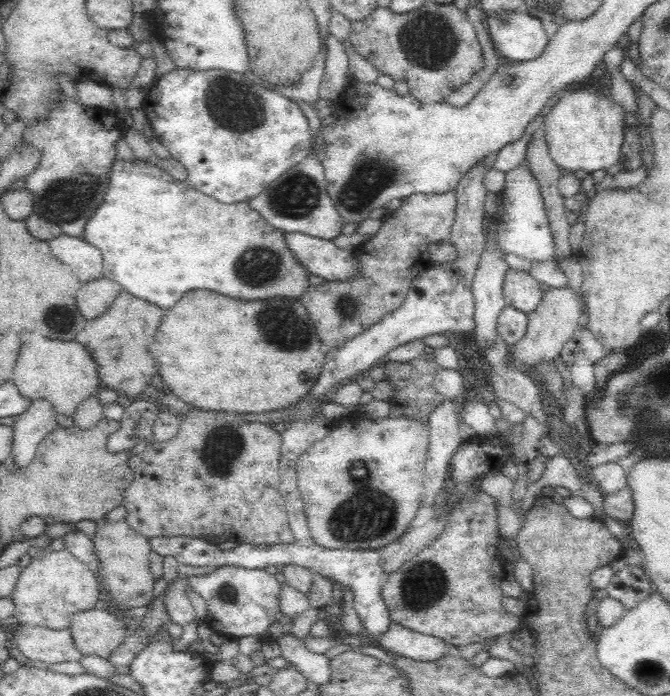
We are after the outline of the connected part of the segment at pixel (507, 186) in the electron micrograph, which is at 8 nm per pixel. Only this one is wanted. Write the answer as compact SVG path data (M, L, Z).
M521 163L521 165L518 165L516 168L513 168L513 170L506 172L505 183L502 191L503 205L501 206L501 211L503 213L499 216L500 224L498 224L497 229L495 230L495 241L497 242L497 245L505 251L505 254L517 254L518 256L521 256L522 258L525 258L526 260L529 260L532 263L544 262L544 260L550 260L550 258L555 257L553 234L551 228L549 227L548 217L546 216L546 209L544 209L544 201L542 201L542 195L540 194L540 185L538 185L538 181L536 181L536 178L532 175L530 167L526 165L526 163Z

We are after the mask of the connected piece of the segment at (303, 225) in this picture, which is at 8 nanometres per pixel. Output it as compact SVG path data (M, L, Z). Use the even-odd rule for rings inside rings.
M313 149L302 162L280 176L264 192L249 201L252 210L259 212L270 226L286 233L302 233L308 236L333 240L341 234L345 225L328 196L325 170L320 157L313 156Z

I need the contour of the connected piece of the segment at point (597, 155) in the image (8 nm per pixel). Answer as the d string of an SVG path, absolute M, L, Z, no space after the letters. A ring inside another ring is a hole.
M577 87L561 94L546 114L544 135L550 156L563 173L577 170L593 173L620 160L625 126L624 109L610 96L597 96L595 92Z

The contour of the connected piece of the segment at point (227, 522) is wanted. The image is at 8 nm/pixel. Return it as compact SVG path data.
M194 409L186 415L179 413L180 430L175 438L170 441L153 441L146 446L142 453L142 460L139 466L134 469L134 478L132 484L128 486L123 494L124 498L121 506L126 509L126 523L136 532L146 537L173 537L185 536L196 537L210 541L216 545L228 540L239 543L250 543L255 545L275 545L276 543L288 544L294 543L295 538L289 526L286 506L282 500L282 495L279 491L281 481L280 468L280 448L282 446L282 434L272 429L272 424L260 422L245 422L238 417L238 414L206 411L203 409Z

